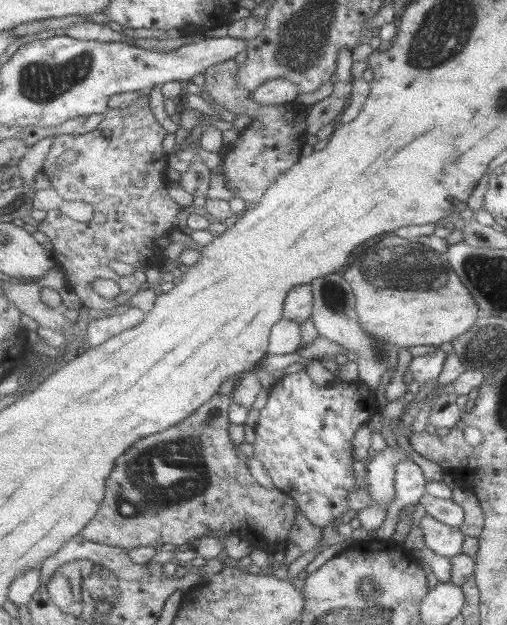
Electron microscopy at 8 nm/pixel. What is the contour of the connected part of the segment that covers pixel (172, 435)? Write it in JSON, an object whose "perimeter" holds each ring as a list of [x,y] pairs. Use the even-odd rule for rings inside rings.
{"perimeter":[[[219,395],[188,420],[140,441],[138,451],[132,447],[130,453],[120,457],[109,481],[107,500],[81,534],[96,543],[129,550],[166,543],[185,548],[208,531],[236,533],[269,553],[284,547],[292,539],[300,507],[279,488],[263,487],[248,460],[240,458],[231,435],[230,407],[234,402],[232,395]],[[162,443],[171,443],[170,450],[175,451],[154,453],[152,447]]]}

